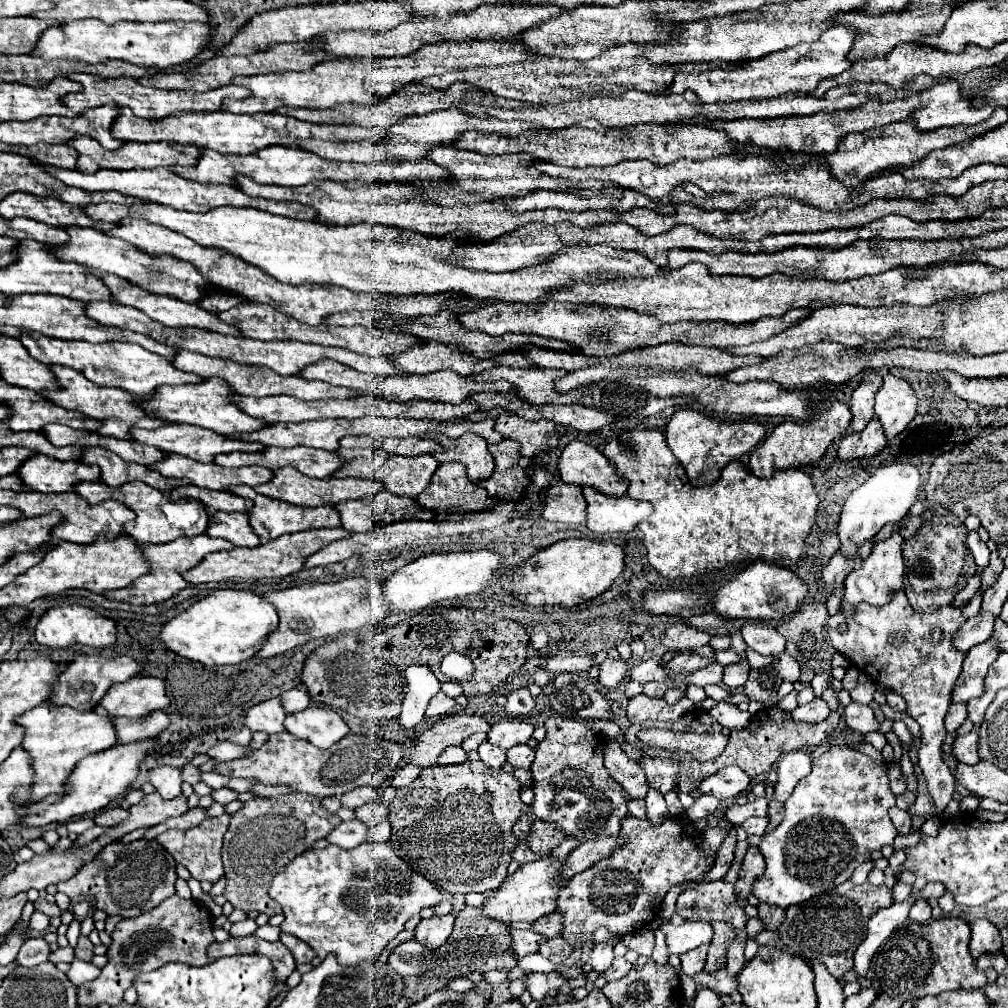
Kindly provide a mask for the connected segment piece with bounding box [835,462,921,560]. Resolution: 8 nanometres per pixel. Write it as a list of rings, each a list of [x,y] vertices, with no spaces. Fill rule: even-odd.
[[[889,462],[889,464],[881,464],[869,478],[865,484],[861,484],[843,504],[841,516],[839,516],[839,524],[837,524],[837,538],[841,542],[839,552],[851,560],[859,556],[859,546],[865,540],[871,540],[877,536],[877,532],[881,530],[881,526],[885,524],[895,524],[901,522],[909,508],[913,506],[913,502],[919,496],[919,488],[921,488],[921,474],[919,470],[909,464],[909,462]]]

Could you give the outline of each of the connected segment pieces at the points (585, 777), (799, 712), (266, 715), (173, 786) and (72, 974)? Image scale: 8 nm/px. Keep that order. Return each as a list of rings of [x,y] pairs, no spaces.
[[[551,716],[545,722],[547,736],[535,748],[533,772],[533,804],[535,818],[555,824],[565,836],[581,842],[601,836],[619,836],[621,818],[627,814],[627,794],[609,776],[603,766],[603,746],[587,726],[587,720],[569,720]]]
[[[815,698],[813,702],[809,702],[809,704],[805,704],[805,706],[797,706],[793,712],[791,712],[791,716],[793,716],[793,720],[795,722],[809,722],[809,724],[813,724],[813,722],[821,722],[821,720],[825,720],[827,716],[829,716],[829,706],[827,706],[827,702],[823,700],[823,698]]]
[[[271,698],[265,700],[253,708],[249,708],[247,716],[245,716],[245,726],[251,732],[267,732],[267,734],[275,734],[275,732],[283,732],[283,720],[285,720],[285,712],[281,712],[281,700],[279,698]]]
[[[157,766],[149,772],[149,782],[161,796],[165,796],[165,800],[177,798],[181,794],[181,770],[179,768]]]
[[[73,960],[70,969],[67,972],[69,980],[77,987],[96,979],[100,974],[100,969],[90,962],[83,960]]]

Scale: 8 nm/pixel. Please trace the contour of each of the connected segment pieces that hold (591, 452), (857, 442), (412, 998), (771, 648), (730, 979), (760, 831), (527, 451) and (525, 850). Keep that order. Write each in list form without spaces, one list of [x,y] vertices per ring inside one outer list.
[[[571,442],[559,458],[559,474],[563,482],[593,486],[609,496],[625,496],[629,482],[619,476],[613,464],[591,444]]]
[[[873,418],[863,432],[851,432],[841,438],[839,444],[839,458],[841,460],[855,460],[855,458],[871,458],[877,452],[881,452],[887,444],[887,438],[883,434],[881,422]]]
[[[463,908],[459,912],[459,916],[455,918],[455,926],[451,936],[447,938],[447,942],[443,946],[437,948],[435,956],[437,960],[441,960],[439,970],[429,970],[427,974],[421,976],[405,976],[403,978],[403,998],[407,998],[411,1004],[423,1000],[425,996],[429,996],[435,990],[443,990],[447,988],[447,984],[451,980],[457,980],[461,976],[469,976],[473,972],[489,972],[495,968],[505,968],[505,970],[513,970],[515,968],[515,956],[513,952],[509,952],[509,926],[501,924],[501,922],[493,922],[493,920],[485,920],[485,916],[481,916],[479,908]]]
[[[749,622],[743,626],[741,636],[751,650],[763,656],[775,656],[785,650],[785,638],[769,626],[759,626],[755,622]]]
[[[717,970],[717,972],[713,972],[713,976],[705,976],[705,972],[701,972],[693,978],[699,986],[707,986],[721,996],[731,994],[731,992],[737,990],[737,976],[731,976],[727,970]]]
[[[749,818],[749,820],[745,820],[743,828],[745,828],[747,834],[763,836],[765,834],[765,828],[767,828],[767,818]]]
[[[501,414],[495,422],[497,432],[503,438],[517,440],[521,444],[521,456],[533,458],[541,452],[555,450],[559,442],[559,428],[557,424],[549,420],[539,420],[539,422],[529,422],[525,418],[519,418],[515,414]]]
[[[525,842],[521,846],[515,848],[513,852],[513,858],[519,862],[519,864],[525,864],[525,862],[533,862],[533,860],[539,860],[539,854],[535,854]]]

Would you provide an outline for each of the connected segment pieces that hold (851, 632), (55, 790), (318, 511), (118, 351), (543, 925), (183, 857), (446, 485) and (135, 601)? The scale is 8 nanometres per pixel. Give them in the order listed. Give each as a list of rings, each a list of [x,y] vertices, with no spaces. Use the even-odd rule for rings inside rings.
[[[897,592],[893,600],[885,606],[859,604],[855,616],[847,624],[847,632],[837,630],[843,618],[843,612],[827,618],[829,638],[835,650],[849,658],[849,662],[857,670],[869,674],[873,682],[887,686],[889,690],[901,694],[907,700],[907,714],[921,724],[919,766],[927,778],[927,788],[937,810],[943,812],[955,792],[955,778],[941,758],[941,744],[945,740],[943,718],[951,704],[951,688],[959,678],[965,658],[965,654],[951,644],[953,632],[965,622],[961,610],[955,606],[945,606],[929,616],[919,616],[909,606],[905,592]],[[935,628],[943,632],[941,642],[931,640],[931,632]]]
[[[41,704],[17,716],[13,722],[25,730],[21,748],[27,750],[27,754],[31,756],[33,782],[31,782],[29,800],[43,800],[49,794],[61,794],[65,776],[69,776],[77,760],[83,760],[89,754],[107,750],[115,746],[115,740],[117,740],[113,732],[113,724],[111,724],[113,718],[99,716],[97,710],[77,712],[73,708],[57,708],[51,704]]]
[[[237,486],[237,488],[229,488],[229,490],[237,496],[241,496],[241,498],[253,498],[255,506],[249,510],[249,518],[251,518],[251,526],[253,526],[255,534],[263,542],[279,538],[281,534],[291,534],[291,532],[301,532],[301,530],[311,530],[311,528],[337,528],[337,526],[341,526],[339,512],[333,506],[301,508],[301,506],[293,506],[289,502],[279,502],[279,500],[273,500],[273,498],[265,498],[265,496],[257,494],[251,486]]]
[[[25,332],[21,336],[21,344],[29,348],[29,354],[35,360],[41,360],[43,364],[59,364],[73,368],[87,376],[87,380],[95,384],[117,384],[119,388],[125,388],[139,396],[153,396],[157,388],[169,384],[197,384],[203,382],[201,376],[183,372],[173,366],[169,358],[157,356],[141,348],[139,344],[129,342],[107,342],[107,344],[89,344],[89,342],[71,342],[71,340],[53,340],[49,336],[41,336],[35,332]]]
[[[551,912],[549,916],[535,920],[531,930],[533,932],[537,930],[537,934],[543,934],[545,938],[557,938],[561,936],[561,928],[563,928],[563,916],[559,912]]]
[[[223,814],[219,818],[205,818],[199,826],[181,832],[181,830],[165,830],[159,834],[159,844],[175,858],[175,862],[183,864],[191,876],[199,882],[217,882],[223,876],[223,862],[221,862],[221,844],[223,844],[223,834],[227,832],[229,826],[229,816]]]
[[[445,462],[421,492],[421,506],[435,510],[435,520],[445,520],[449,512],[479,512],[495,506],[499,498],[487,496],[485,488],[471,484],[461,462]]]
[[[201,534],[197,538],[181,538],[181,540],[173,540],[173,542],[167,542],[167,544],[159,544],[159,546],[145,546],[141,548],[145,560],[149,562],[149,572],[143,574],[141,578],[137,578],[135,584],[129,584],[125,590],[111,590],[111,592],[105,592],[105,598],[113,600],[113,602],[127,602],[127,604],[133,604],[133,606],[149,606],[149,604],[155,604],[155,602],[163,602],[167,598],[171,598],[173,594],[177,594],[179,590],[183,590],[185,586],[189,586],[181,572],[197,566],[207,554],[211,552],[217,552],[217,550],[231,550],[233,546],[227,542],[227,540],[221,540],[221,538],[209,538],[207,534]]]

